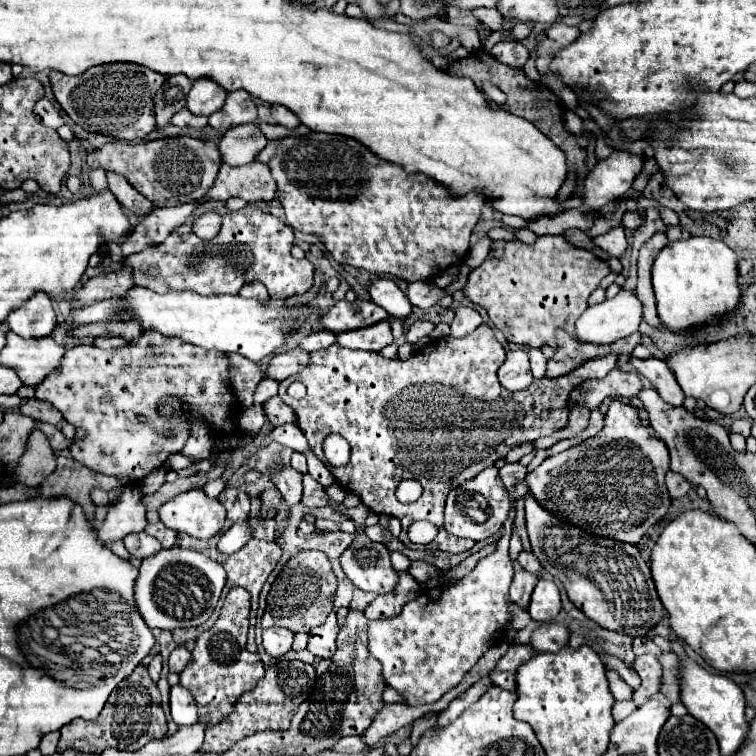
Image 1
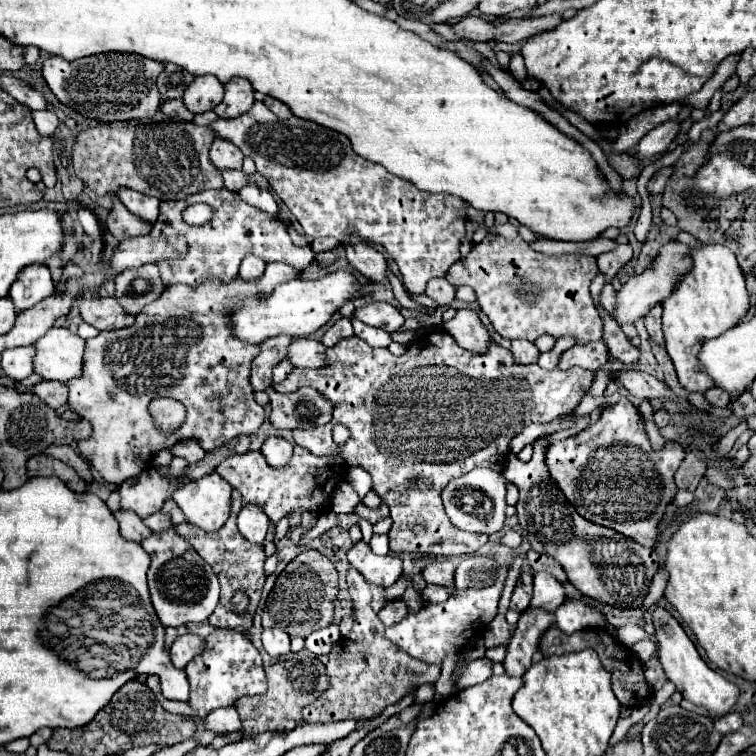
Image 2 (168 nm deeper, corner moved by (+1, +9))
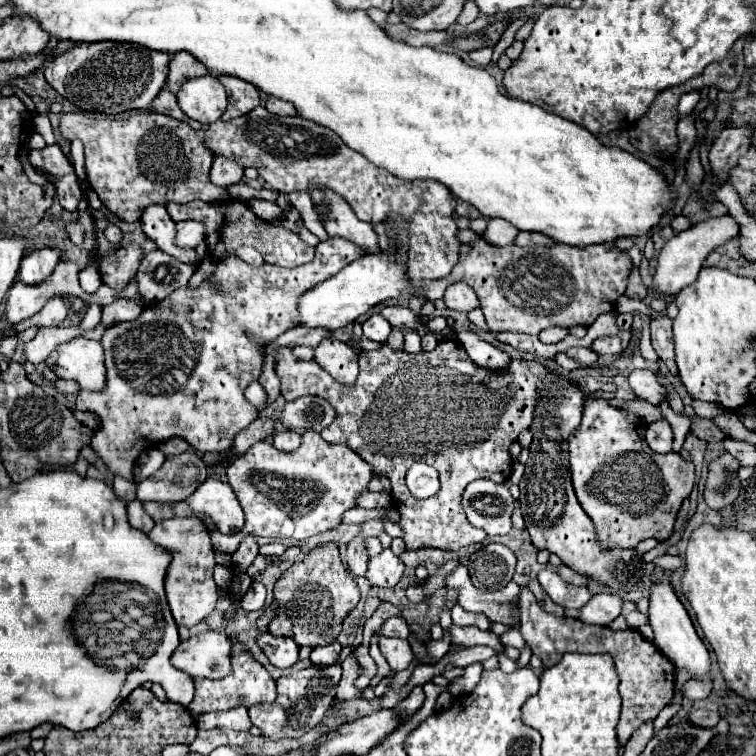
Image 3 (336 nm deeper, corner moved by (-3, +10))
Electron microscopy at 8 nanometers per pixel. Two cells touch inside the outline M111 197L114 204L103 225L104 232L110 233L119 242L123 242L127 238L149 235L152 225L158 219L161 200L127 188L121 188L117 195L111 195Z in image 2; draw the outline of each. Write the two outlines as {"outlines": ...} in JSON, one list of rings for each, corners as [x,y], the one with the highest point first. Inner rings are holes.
{"outlines":[[[[121,188],[117,196],[124,207],[135,217],[140,218],[141,222],[151,225],[156,223],[159,216],[160,199],[127,188]]],[[[111,195],[111,197],[114,204],[103,225],[104,232],[110,233],[119,242],[123,242],[127,238],[149,235],[152,225],[141,222],[140,218],[135,217],[124,207],[117,195]]]]}

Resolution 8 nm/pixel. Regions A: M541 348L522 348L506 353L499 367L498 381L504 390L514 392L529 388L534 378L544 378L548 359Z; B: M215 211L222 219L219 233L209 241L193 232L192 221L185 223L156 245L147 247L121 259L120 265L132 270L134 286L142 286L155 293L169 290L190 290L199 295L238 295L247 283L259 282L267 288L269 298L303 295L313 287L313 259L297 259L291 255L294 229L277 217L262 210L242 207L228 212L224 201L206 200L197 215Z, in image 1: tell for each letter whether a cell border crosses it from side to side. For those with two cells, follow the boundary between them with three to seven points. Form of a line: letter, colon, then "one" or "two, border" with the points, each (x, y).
A: two, border (526, 348), (529, 369), (533, 378)
B: one

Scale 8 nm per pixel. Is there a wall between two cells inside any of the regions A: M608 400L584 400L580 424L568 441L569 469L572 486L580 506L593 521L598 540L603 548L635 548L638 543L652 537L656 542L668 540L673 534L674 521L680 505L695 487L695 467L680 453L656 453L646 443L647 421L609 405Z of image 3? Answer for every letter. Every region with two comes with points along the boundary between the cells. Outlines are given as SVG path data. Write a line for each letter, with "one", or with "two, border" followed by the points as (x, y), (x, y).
A: one

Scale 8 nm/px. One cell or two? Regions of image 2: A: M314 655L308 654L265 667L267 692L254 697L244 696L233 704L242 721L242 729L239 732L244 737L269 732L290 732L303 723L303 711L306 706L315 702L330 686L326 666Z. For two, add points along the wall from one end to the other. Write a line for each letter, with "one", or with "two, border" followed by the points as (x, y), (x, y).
A: one

